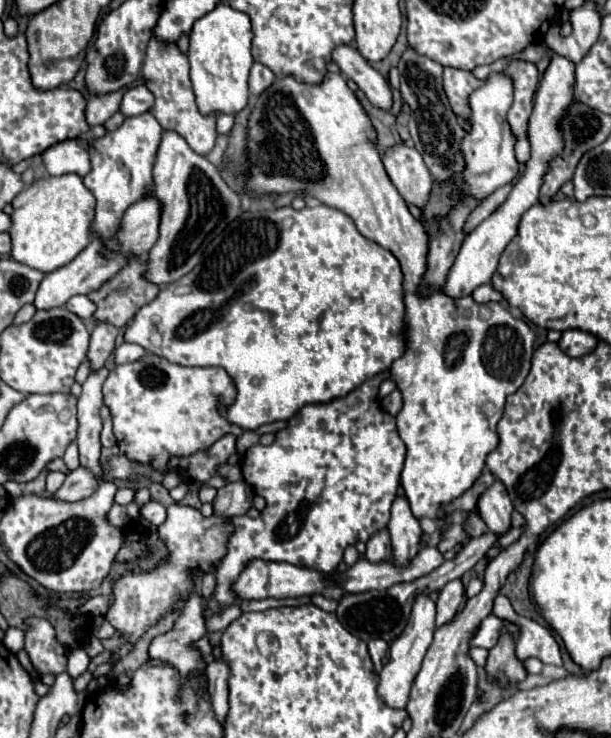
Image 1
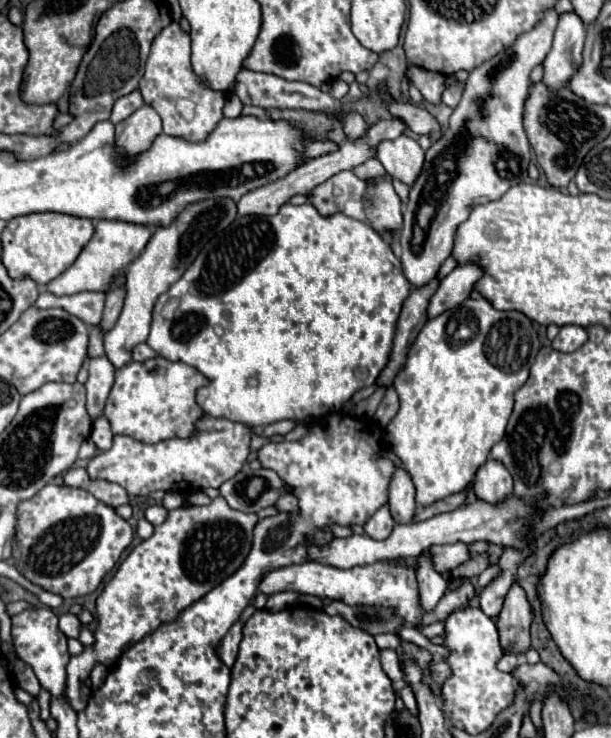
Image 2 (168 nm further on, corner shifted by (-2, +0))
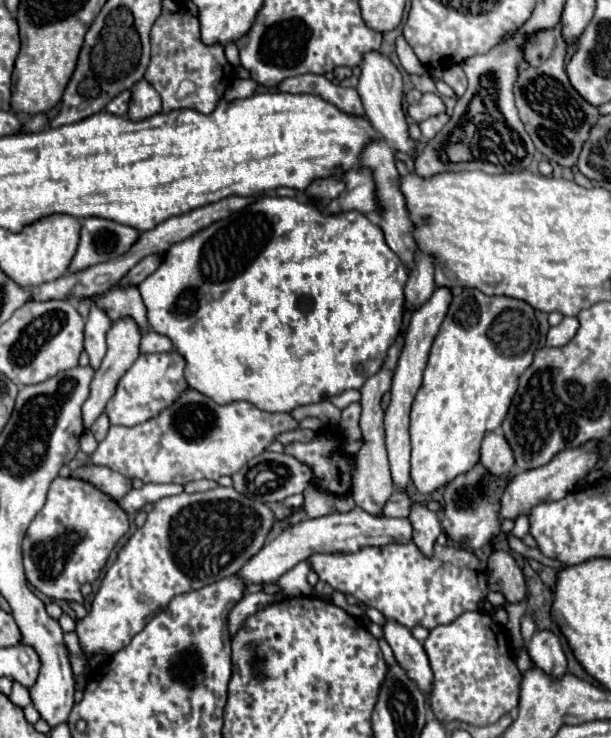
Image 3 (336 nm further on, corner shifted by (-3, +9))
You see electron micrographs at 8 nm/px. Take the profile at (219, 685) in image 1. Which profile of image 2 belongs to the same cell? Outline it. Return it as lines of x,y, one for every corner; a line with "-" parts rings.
237,621
237,623
227,631
227,635
221,639
221,643
219,643
219,647
217,647
217,657
219,657
227,667
233,667
233,663
235,663
237,649
239,649
239,643
241,643
241,629
243,629
243,625

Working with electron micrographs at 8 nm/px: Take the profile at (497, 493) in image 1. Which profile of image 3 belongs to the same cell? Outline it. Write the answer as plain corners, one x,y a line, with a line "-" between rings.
500,430
488,432
482,440
482,456
480,462
488,468
488,472
496,476
506,476
514,470
514,456
506,436

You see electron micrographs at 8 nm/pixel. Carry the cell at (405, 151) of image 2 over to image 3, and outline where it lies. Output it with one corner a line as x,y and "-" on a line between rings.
378,50
366,52
362,56
360,70
362,72
360,72
360,82
358,82
358,94
362,98
364,112
370,118
372,126
384,136
384,140
390,140
394,150
414,154
416,142
408,136
408,124
406,124
404,110
402,110
402,74
400,74
400,70
390,62
390,58
386,58

